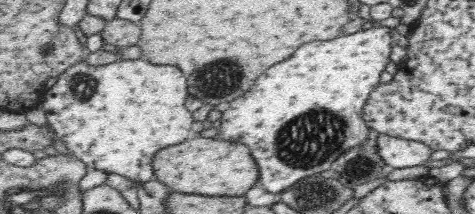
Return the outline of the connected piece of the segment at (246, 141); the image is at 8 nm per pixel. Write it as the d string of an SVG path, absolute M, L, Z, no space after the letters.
M376 25L368 31L338 37L334 41L302 45L292 57L288 57L288 61L280 61L266 69L242 97L222 106L221 125L216 137L250 148L260 171L258 185L270 193L280 193L304 177L323 175L338 156L364 141L370 132L361 116L362 107L372 88L380 82L378 77L390 59L392 42L389 32L393 29Z

